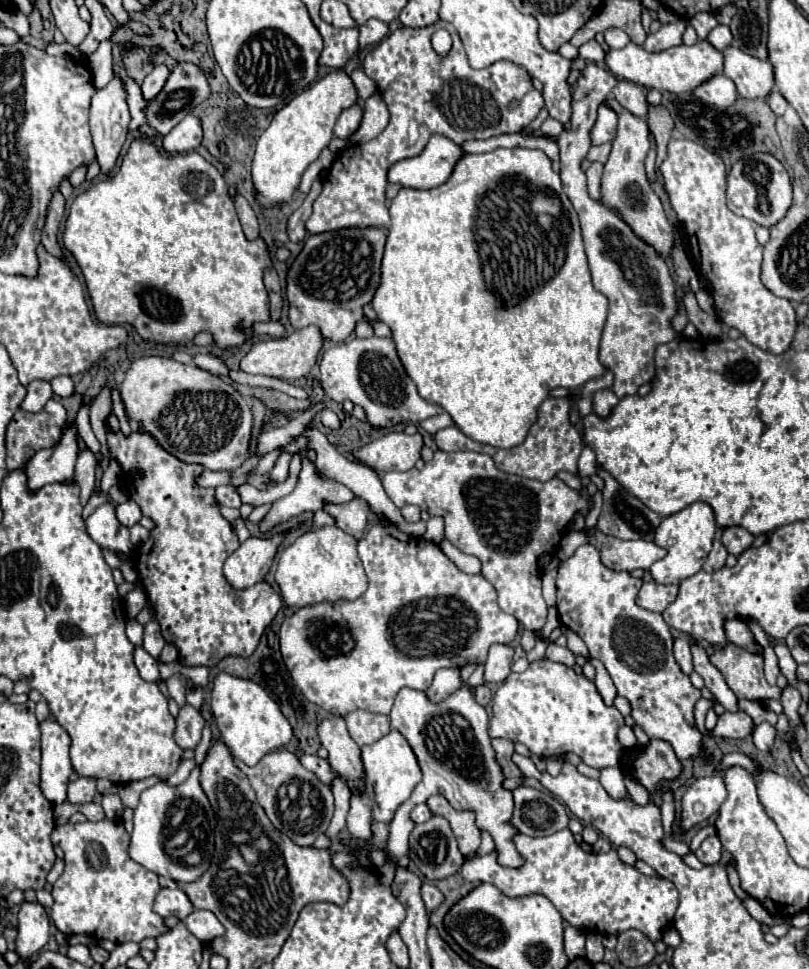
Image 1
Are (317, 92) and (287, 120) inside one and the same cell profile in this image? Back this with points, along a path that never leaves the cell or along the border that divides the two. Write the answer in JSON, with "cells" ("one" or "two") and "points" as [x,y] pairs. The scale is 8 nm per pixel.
{"cells":"one","points":[[286,116]]}

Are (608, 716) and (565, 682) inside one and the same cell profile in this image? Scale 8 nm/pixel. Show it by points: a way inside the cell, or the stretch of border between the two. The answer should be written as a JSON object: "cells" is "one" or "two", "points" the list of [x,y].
{"cells":"one","points":[[592,726]]}

